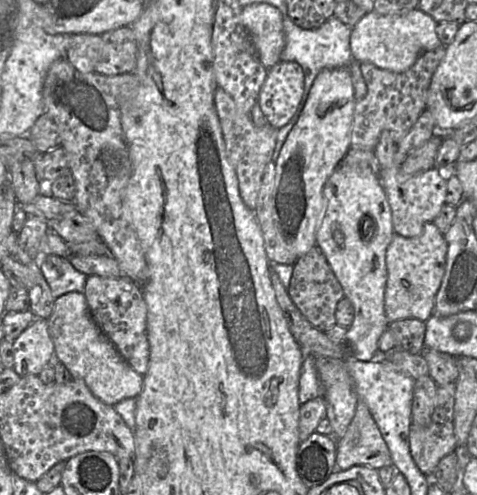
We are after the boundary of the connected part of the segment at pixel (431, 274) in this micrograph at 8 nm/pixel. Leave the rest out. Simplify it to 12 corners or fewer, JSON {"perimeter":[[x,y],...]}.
{"perimeter":[[432,223],[386,251],[389,323],[427,321],[446,267]]}

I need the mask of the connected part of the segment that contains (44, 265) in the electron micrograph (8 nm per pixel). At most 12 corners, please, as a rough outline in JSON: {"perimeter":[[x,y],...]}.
{"perimeter":[[67,258],[55,268],[39,260],[55,300],[69,292],[83,293],[88,277]]}

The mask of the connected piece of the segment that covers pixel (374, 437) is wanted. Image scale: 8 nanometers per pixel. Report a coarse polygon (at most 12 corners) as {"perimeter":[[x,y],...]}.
{"perimeter":[[361,401],[336,442],[336,465],[392,465],[387,444]]}

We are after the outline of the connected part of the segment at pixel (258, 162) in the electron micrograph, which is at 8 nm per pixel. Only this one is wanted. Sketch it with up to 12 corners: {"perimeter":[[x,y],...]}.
{"perimeter":[[232,96],[214,104],[240,197],[255,210],[278,129],[257,127]]}

